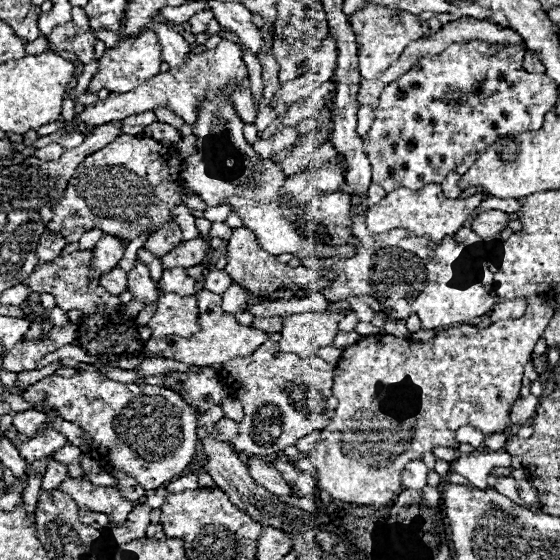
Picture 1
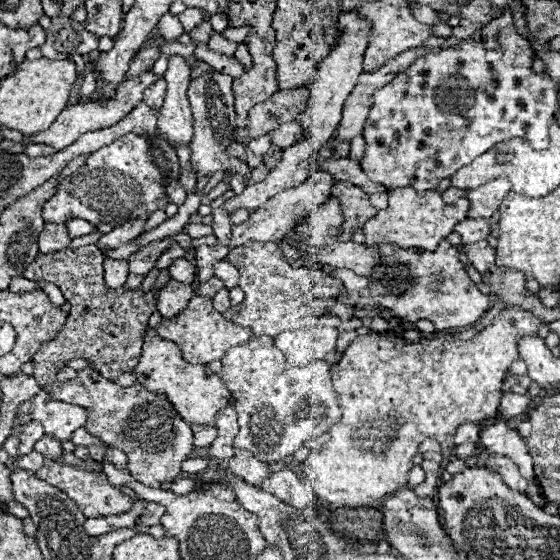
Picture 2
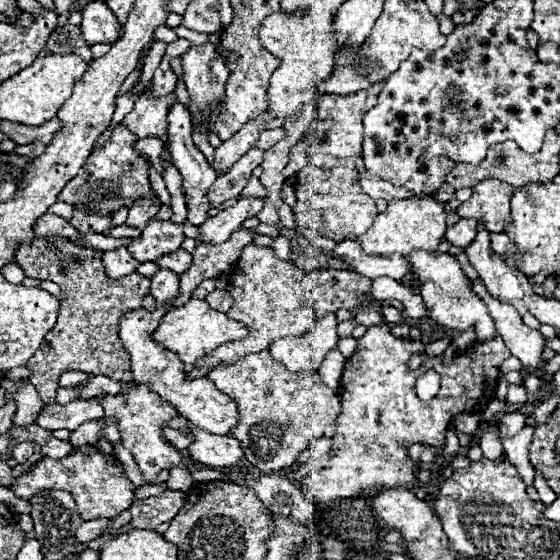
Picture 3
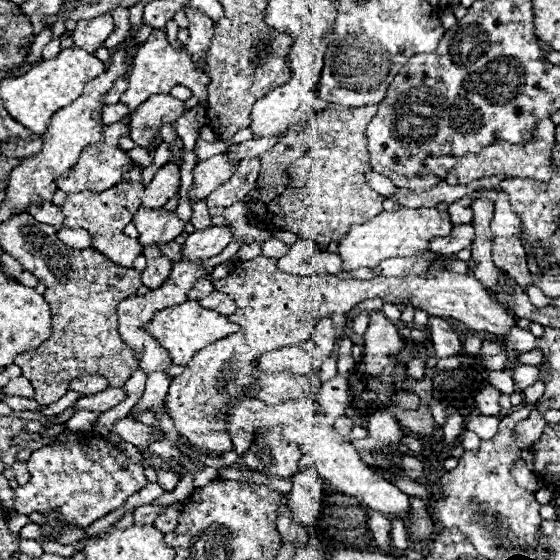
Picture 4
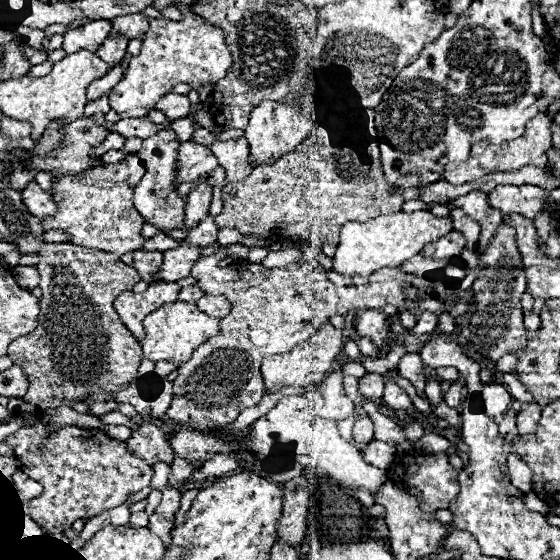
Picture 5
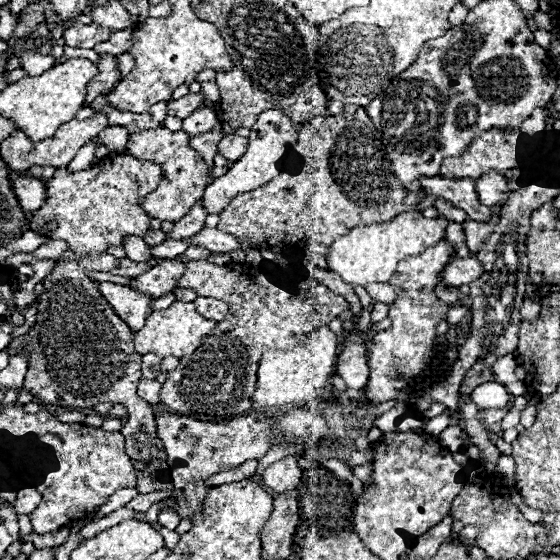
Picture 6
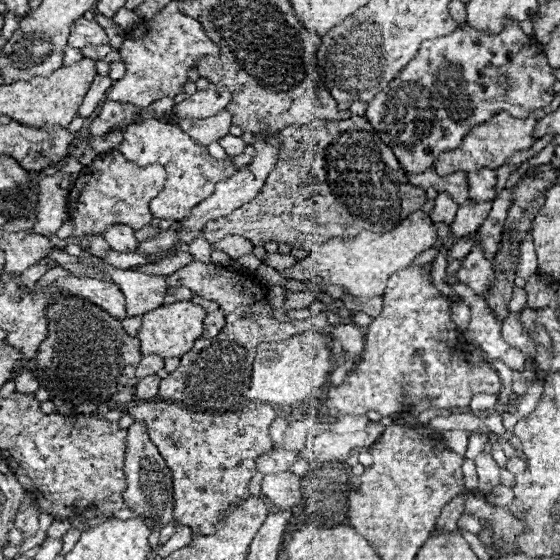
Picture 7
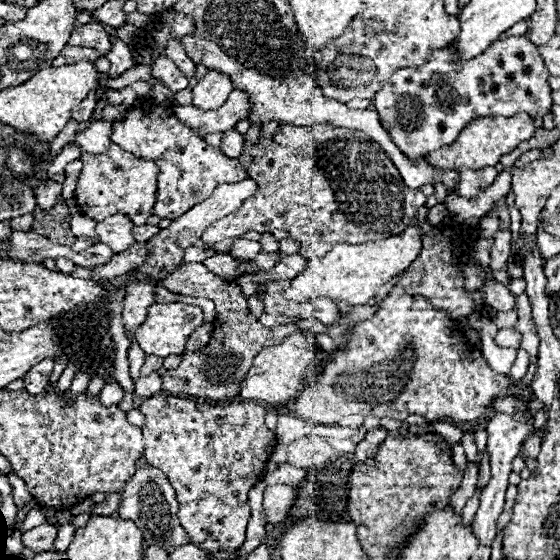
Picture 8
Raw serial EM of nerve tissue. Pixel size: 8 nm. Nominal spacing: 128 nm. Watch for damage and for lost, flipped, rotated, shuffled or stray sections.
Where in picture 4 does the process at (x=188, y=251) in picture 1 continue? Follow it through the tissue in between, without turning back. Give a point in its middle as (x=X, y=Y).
(x=83, y=288)

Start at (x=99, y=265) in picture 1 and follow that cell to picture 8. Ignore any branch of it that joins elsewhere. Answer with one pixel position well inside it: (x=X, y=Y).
(x=239, y=106)

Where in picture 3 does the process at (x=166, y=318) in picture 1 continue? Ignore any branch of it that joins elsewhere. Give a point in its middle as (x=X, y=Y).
(x=164, y=286)

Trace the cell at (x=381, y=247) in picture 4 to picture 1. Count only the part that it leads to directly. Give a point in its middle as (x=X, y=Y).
(x=426, y=212)

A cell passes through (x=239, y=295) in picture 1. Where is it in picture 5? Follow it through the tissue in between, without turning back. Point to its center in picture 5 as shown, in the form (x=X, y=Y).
(x=215, y=306)

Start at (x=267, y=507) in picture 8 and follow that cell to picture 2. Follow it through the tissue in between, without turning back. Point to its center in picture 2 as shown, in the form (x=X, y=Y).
(x=280, y=407)

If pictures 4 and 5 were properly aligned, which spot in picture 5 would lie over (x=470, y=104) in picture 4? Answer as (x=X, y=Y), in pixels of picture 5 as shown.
(x=470, y=104)

